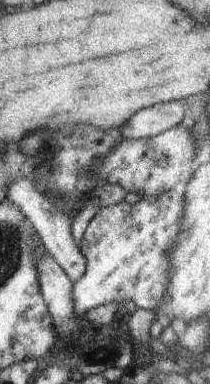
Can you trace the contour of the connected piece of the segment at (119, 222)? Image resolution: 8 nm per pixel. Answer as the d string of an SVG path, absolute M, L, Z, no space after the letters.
M175 190L164 192L156 197L141 197L133 205L122 201L116 205L104 206L88 224L81 240L80 249L87 259L86 273L73 283L74 311L84 318L92 307L108 303L133 301L138 308L156 311L156 305L166 297L168 271L170 271L170 245L176 243L180 229L180 219L184 215L184 195Z

